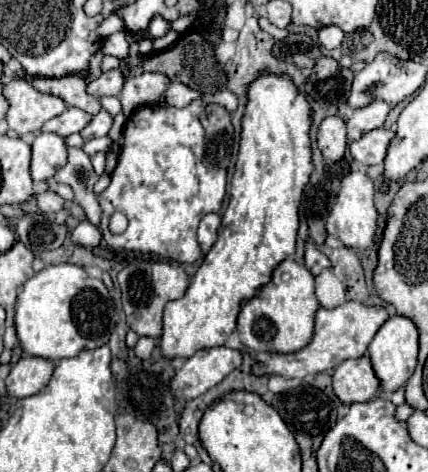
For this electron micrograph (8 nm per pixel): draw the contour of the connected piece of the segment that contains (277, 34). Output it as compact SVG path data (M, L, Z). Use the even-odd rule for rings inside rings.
M259 16L259 26L267 32L267 34L271 34L275 40L281 40L281 38L285 38L289 32L287 30L279 30L277 26L273 26L265 16Z

